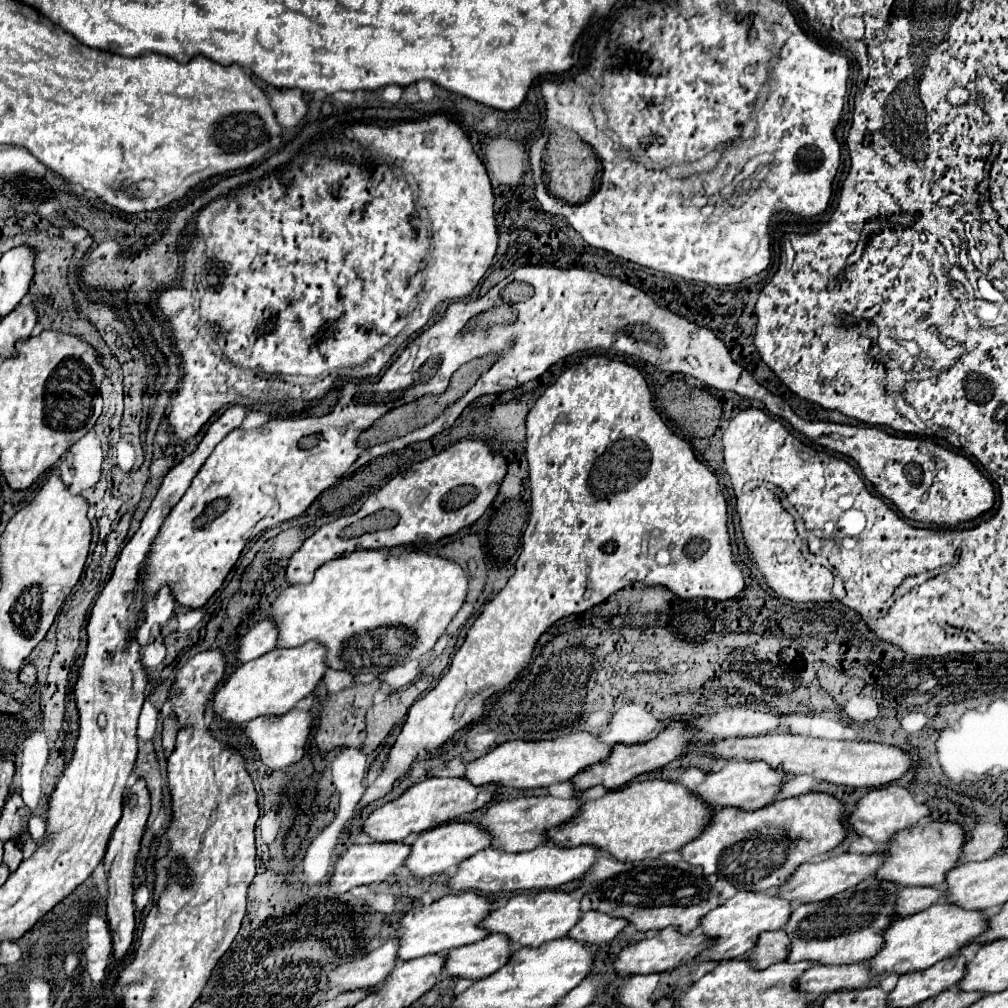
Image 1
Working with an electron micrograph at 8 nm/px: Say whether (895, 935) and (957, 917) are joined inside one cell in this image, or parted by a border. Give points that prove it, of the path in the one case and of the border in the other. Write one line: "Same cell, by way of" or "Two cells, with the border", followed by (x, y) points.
Same cell, by way of (918, 941)

